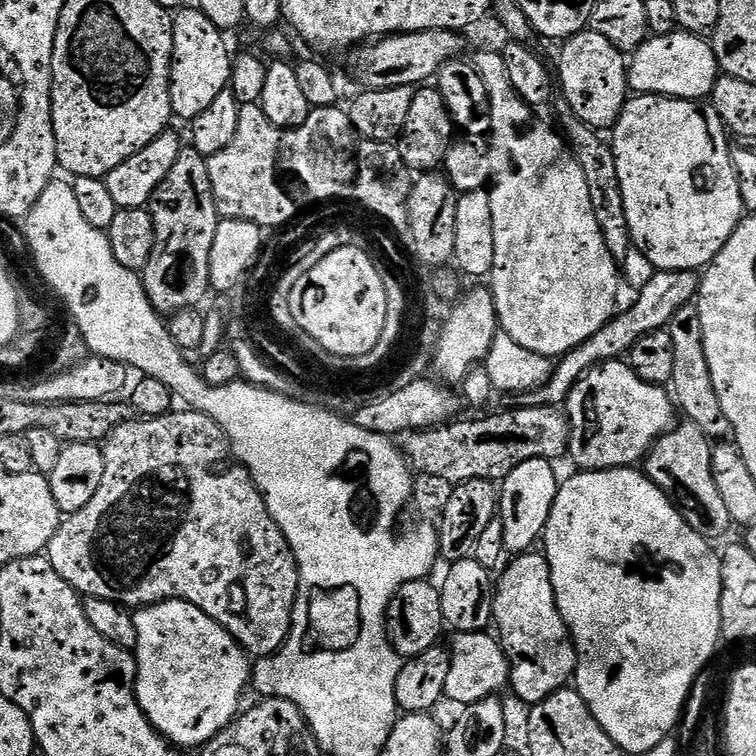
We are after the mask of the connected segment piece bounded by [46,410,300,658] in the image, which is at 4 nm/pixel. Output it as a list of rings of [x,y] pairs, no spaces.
[[[173,410],[166,416],[133,418],[108,435],[104,458],[106,470],[102,474],[102,486],[98,486],[98,494],[90,498],[90,502],[81,512],[71,513],[70,518],[61,523],[54,538],[50,538],[46,555],[54,570],[58,570],[58,574],[62,574],[62,578],[66,578],[69,586],[79,592],[81,597],[102,598],[115,604],[123,604],[129,610],[149,604],[161,604],[163,600],[185,600],[198,606],[206,615],[214,618],[214,622],[221,624],[245,652],[256,658],[271,658],[288,642],[288,636],[292,633],[292,611],[296,605],[296,595],[300,593],[300,571],[292,548],[286,542],[278,522],[274,522],[264,496],[252,481],[247,468],[232,461],[232,445],[225,439],[224,431],[218,426],[218,422],[201,412],[180,411],[184,412]]]

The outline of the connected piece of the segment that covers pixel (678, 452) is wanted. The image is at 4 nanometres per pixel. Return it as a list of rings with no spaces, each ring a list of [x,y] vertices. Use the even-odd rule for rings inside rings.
[[[680,422],[653,444],[642,464],[648,479],[655,482],[684,513],[686,523],[709,542],[717,542],[734,528],[722,493],[714,480],[713,447],[713,441],[699,426],[691,422]]]

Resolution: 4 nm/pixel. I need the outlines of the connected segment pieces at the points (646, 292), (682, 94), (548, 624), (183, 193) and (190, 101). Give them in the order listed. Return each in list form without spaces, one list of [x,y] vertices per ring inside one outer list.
[[[657,271],[656,276],[650,278],[650,282],[642,285],[639,289],[640,297],[625,312],[623,309],[612,323],[607,324],[602,330],[598,330],[598,334],[594,334],[594,338],[582,342],[582,346],[559,357],[555,361],[556,369],[553,370],[552,377],[549,380],[547,377],[546,382],[541,383],[539,388],[523,393],[518,400],[519,407],[538,408],[563,405],[577,382],[591,368],[598,368],[608,360],[621,359],[625,354],[631,353],[632,347],[650,333],[667,329],[678,310],[697,299],[700,281],[701,277],[696,272]]]
[[[677,30],[665,36],[652,36],[631,53],[628,87],[636,94],[674,96],[677,100],[699,100],[711,97],[718,77],[716,55],[703,36]]]
[[[533,550],[517,556],[496,580],[495,627],[511,663],[510,688],[528,706],[569,687],[576,675],[576,644],[558,610],[547,556]]]
[[[190,146],[181,147],[174,170],[166,174],[162,186],[154,190],[150,205],[154,222],[154,250],[142,270],[144,289],[154,306],[161,314],[175,314],[184,309],[195,309],[210,292],[210,246],[214,246],[214,230],[218,230],[221,214],[214,202],[214,186],[210,186],[208,157],[198,154]]]
[[[185,6],[172,16],[172,73],[170,102],[172,115],[191,122],[214,103],[218,94],[229,91],[233,53],[228,53],[225,33],[195,6]]]

